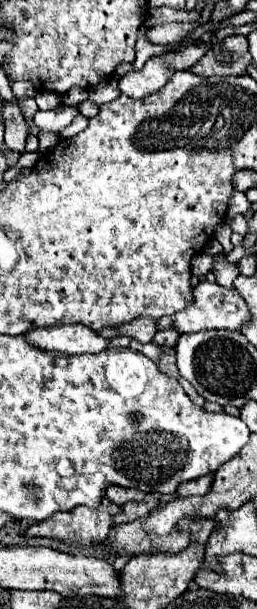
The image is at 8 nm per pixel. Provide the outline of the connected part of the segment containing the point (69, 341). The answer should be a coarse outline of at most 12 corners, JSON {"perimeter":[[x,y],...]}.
{"perimeter":[[80,324],[36,328],[26,340],[54,354],[100,354],[108,338]]}

